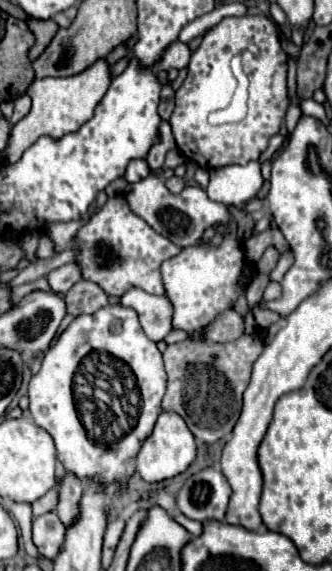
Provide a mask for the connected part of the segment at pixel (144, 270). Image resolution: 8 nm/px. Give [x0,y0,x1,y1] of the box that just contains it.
[73,196,183,296]

